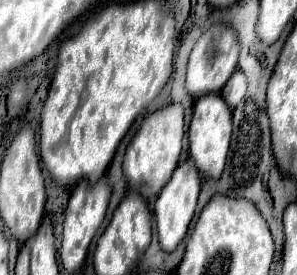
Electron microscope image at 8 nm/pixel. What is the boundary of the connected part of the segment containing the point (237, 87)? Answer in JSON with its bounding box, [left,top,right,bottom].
[220,71,246,109]

